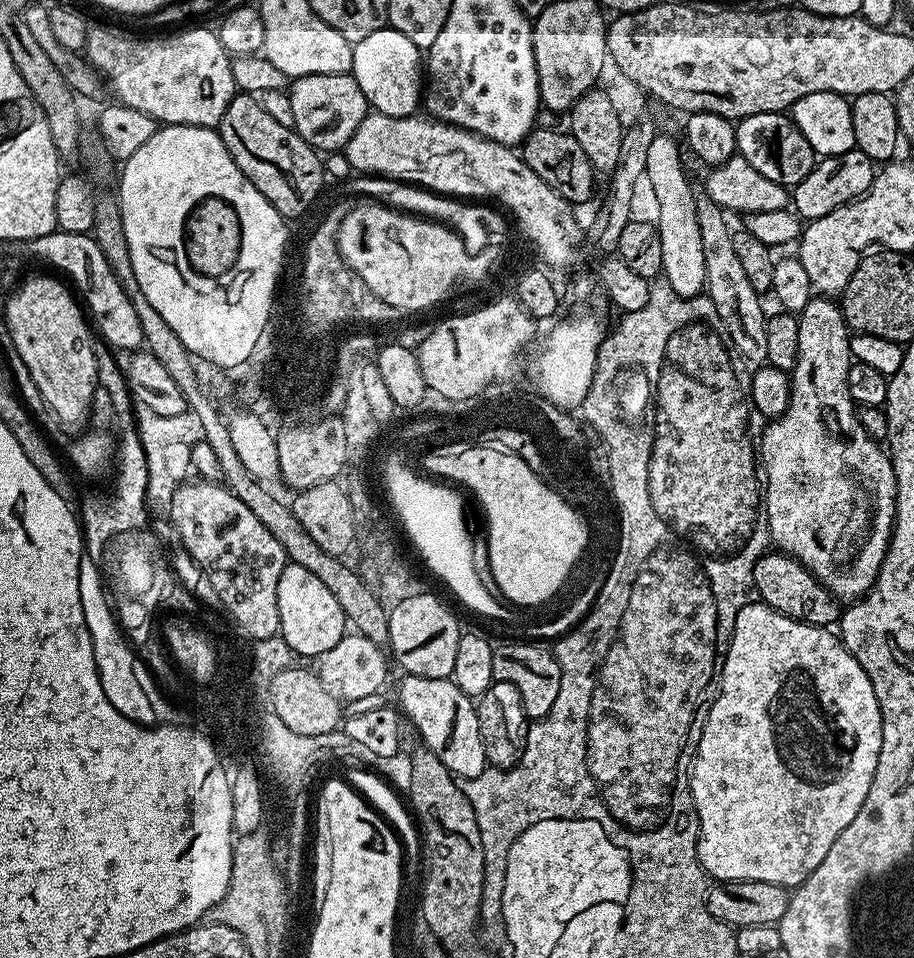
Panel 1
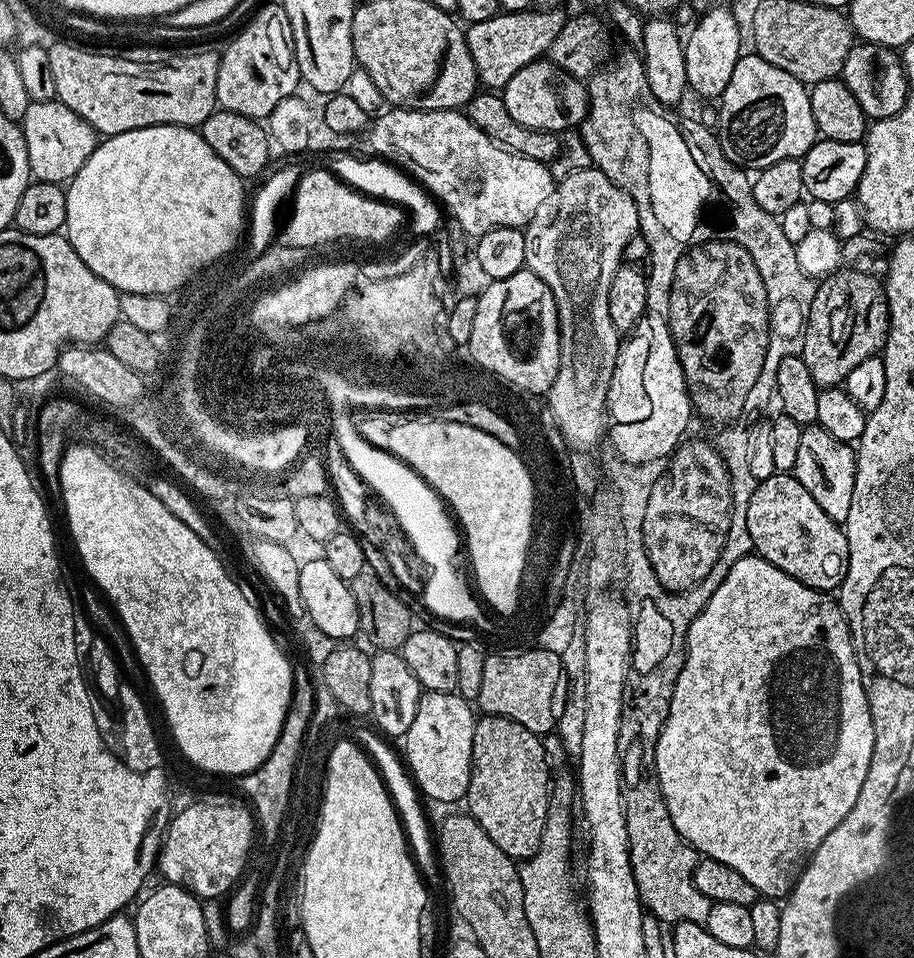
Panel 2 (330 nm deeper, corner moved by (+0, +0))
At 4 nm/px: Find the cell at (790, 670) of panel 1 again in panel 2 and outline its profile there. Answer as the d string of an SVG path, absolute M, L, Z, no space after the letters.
M749 554L730 566L730 574L722 578L722 586L714 590L698 618L694 618L688 627L688 639L683 645L682 654L683 650L684 660L670 698L668 717L656 743L656 780L660 784L670 822L674 822L674 833L692 845L701 857L723 862L725 866L738 870L738 874L747 878L761 897L787 897L814 850L818 850L830 830L834 830L838 822L854 810L854 802L858 802L862 794L862 782L866 782L870 758L876 749L872 707L868 705L868 692L860 677L857 652L852 649L848 620L840 611L839 603L829 593L814 590L798 582L798 578L790 578L790 574L778 570L778 566L770 566L770 562L762 557Z

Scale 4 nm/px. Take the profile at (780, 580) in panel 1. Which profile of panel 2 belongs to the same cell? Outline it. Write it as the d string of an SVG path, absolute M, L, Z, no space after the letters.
M776 472L757 483L754 494L750 494L750 506L746 506L746 530L750 530L755 555L770 562L770 566L778 566L778 570L790 574L790 578L798 578L798 582L814 590L835 593L846 578L848 539L843 527L832 520L830 514L818 506L818 502L814 502L810 490L806 490L806 486L802 486L802 482L798 482L792 472Z

